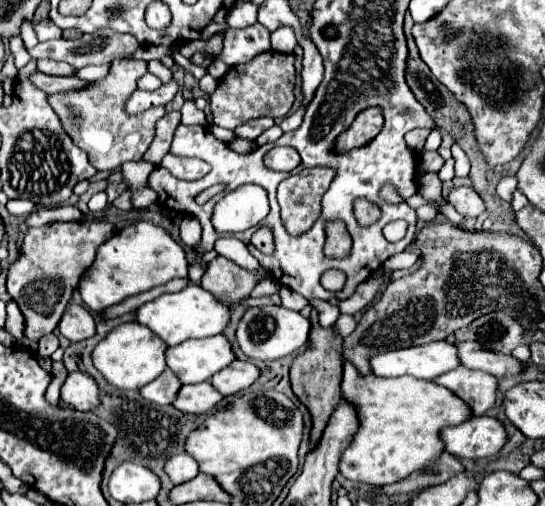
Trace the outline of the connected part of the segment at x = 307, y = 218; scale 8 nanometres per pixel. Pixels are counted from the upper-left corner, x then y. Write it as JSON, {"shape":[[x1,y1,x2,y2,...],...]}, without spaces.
{"shape":[[311,167,303,169,295,175,289,175,283,179,277,187,277,201,281,207,281,221,289,235,301,235,313,227,315,219,319,219,321,211,321,197,325,195,327,187,331,185,331,179,335,179,335,169,331,167]]}

